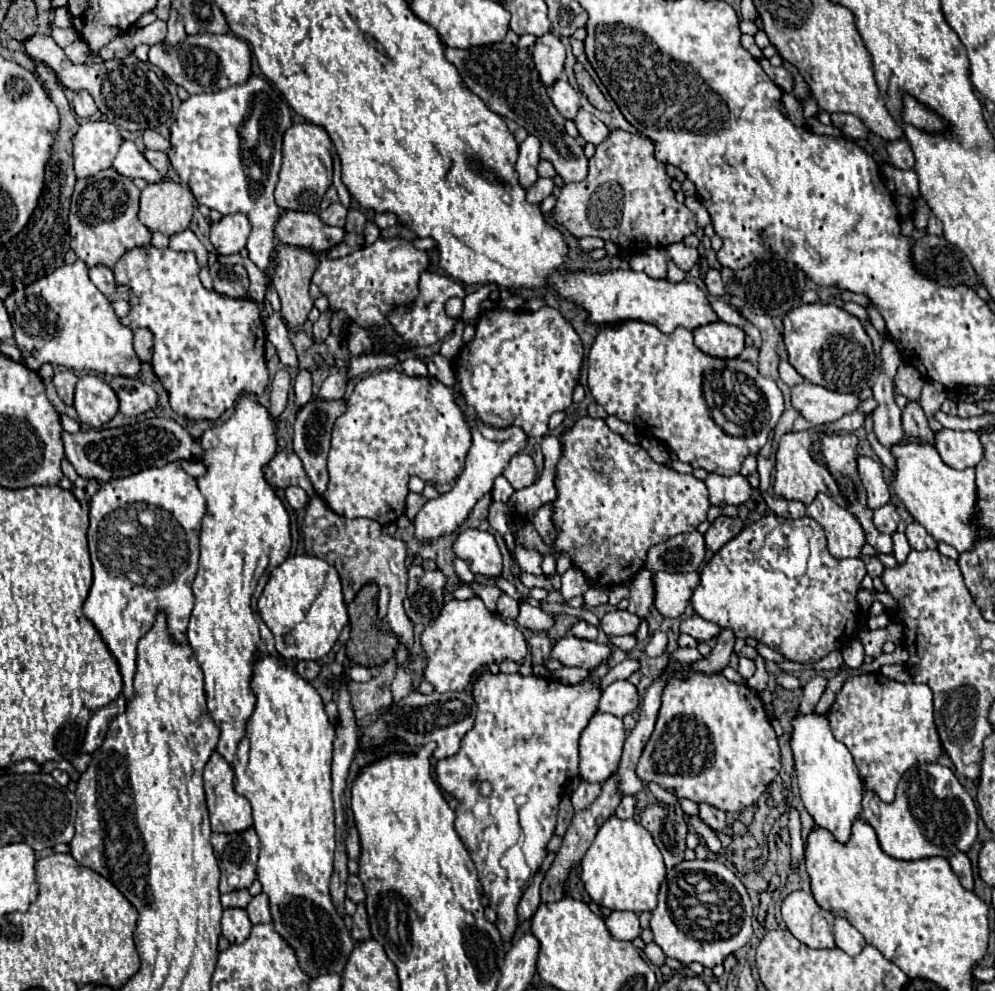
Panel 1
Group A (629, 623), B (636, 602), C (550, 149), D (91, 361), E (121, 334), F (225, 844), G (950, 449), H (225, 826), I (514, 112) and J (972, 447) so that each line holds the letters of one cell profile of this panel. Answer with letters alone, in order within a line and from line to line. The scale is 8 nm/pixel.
A
B
C I
D E
F
G J
H

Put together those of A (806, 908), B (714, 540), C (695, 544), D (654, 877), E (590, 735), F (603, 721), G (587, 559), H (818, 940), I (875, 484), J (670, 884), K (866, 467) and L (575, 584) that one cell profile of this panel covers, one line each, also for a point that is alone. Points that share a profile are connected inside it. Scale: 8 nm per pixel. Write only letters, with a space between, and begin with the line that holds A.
A H
B
C
D
E F
G
I K
J
L

